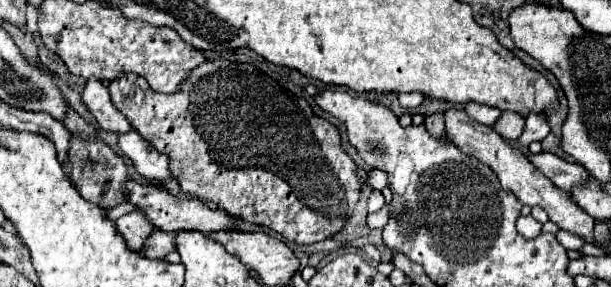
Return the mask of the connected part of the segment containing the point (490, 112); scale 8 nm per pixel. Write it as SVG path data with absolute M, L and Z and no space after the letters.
M467 103L465 105L465 111L471 119L483 123L483 125L495 125L495 121L499 121L499 117L503 115L501 109L495 109L495 107L489 107L489 105L483 105L483 103Z

